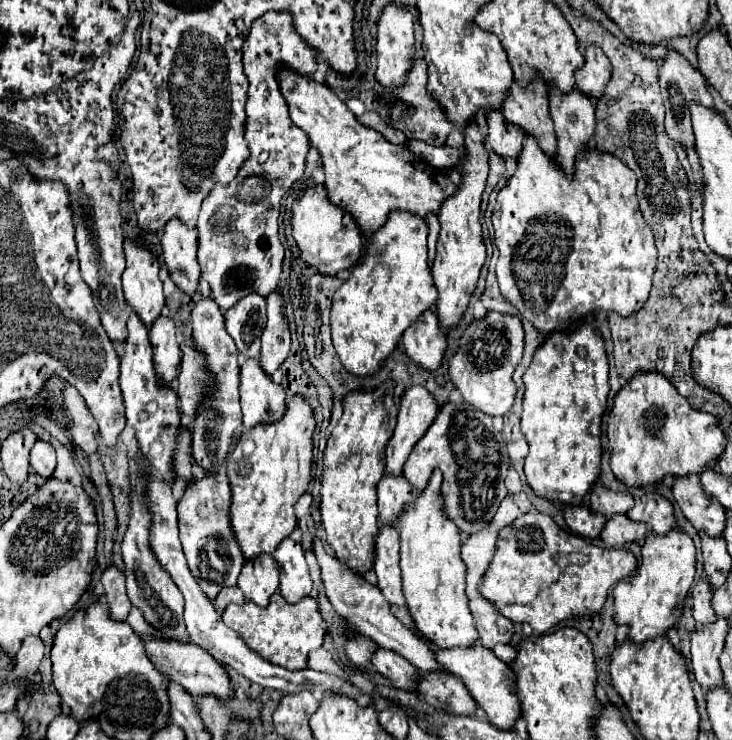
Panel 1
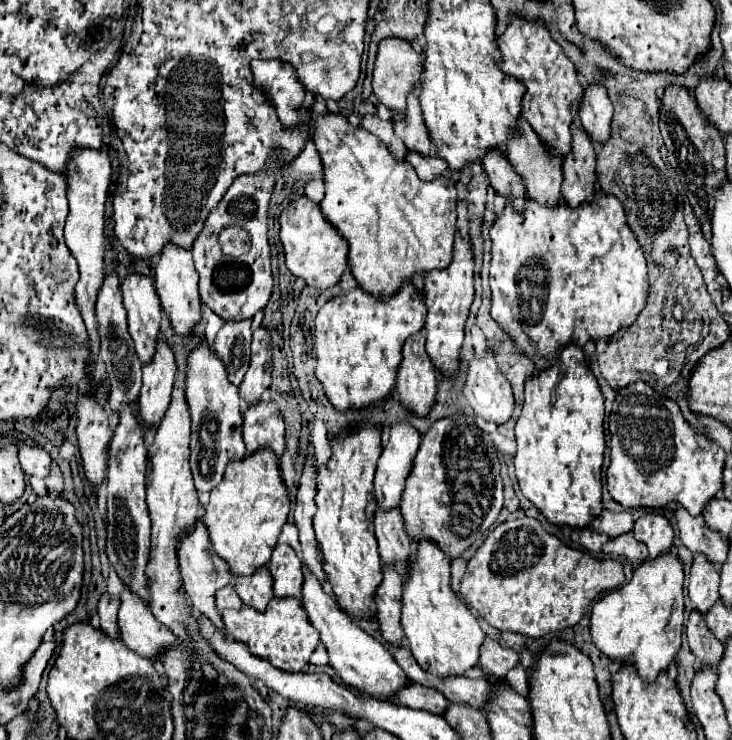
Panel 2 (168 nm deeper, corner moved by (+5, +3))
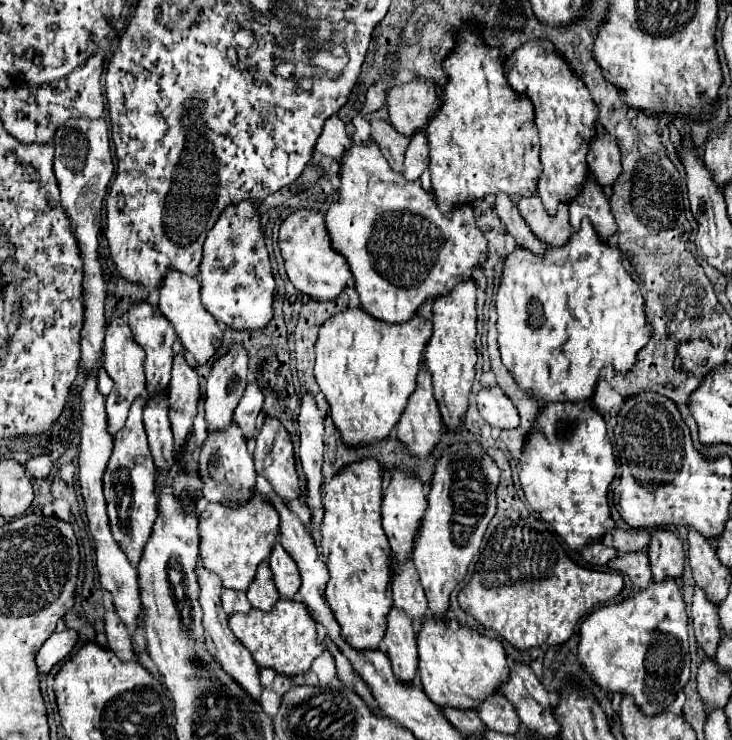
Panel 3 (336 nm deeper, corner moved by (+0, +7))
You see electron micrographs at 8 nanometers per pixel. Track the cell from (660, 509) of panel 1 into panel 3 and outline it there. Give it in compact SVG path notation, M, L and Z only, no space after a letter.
M654 529L648 545L650 567L654 573L654 581L662 581L666 577L680 579L684 567L684 549L680 539L666 529Z

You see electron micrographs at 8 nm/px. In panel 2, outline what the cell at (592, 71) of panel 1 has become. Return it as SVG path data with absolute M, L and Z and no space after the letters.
M589 85L585 89L579 113L583 131L591 137L593 143L603 145L609 139L611 119L613 119L613 105L607 97L607 89L601 85Z

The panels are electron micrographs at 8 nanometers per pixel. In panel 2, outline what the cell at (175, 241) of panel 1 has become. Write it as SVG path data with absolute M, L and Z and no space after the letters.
M169 243L157 265L155 265L155 289L157 295L161 299L161 307L163 311L169 315L171 319L171 327L179 337L189 337L195 333L195 327L201 321L201 301L199 301L199 291L197 291L197 271L193 267L193 259L191 259L191 251L181 249L173 243Z

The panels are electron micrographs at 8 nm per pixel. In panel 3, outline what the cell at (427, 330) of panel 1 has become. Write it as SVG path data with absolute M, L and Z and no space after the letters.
M422 361L416 381L416 391L410 395L406 409L396 425L396 437L418 457L428 457L440 439L442 417L434 399L432 375Z

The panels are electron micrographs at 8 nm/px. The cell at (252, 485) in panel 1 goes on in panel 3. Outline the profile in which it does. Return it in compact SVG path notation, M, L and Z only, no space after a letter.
M254 489L254 495L238 505L238 507L228 507L224 503L208 503L206 509L200 513L200 557L202 557L202 565L210 571L214 571L216 575L220 575L222 585L228 589L238 589L238 591L246 591L248 585L252 583L254 575L256 575L256 567L258 563L262 563L264 559L268 559L268 555L272 553L272 547L280 535L280 517L278 511L274 509L274 505L260 495Z

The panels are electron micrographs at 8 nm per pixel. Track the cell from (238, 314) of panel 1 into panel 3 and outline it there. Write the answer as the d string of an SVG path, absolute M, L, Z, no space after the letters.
M232 343L228 353L214 361L206 385L206 423L226 427L242 399L248 375L248 351L242 343Z

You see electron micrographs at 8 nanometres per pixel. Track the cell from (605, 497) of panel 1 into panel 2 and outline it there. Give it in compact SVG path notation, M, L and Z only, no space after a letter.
M603 511L597 519L593 519L591 529L595 533L605 533L607 537L615 537L615 535L623 535L623 533L631 533L633 527L633 517L631 513L611 513L611 511Z

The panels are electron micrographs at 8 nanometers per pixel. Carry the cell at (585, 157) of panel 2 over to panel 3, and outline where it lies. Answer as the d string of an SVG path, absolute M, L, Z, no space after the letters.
M588 175L584 187L580 189L580 195L576 195L570 203L570 223L576 231L584 217L592 221L600 239L608 241L616 233L616 223L612 219L608 195L602 191L602 187L592 175Z

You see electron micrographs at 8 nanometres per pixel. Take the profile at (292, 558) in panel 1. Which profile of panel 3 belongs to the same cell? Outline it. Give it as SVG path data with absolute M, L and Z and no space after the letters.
M276 543L276 547L272 549L268 565L272 567L274 583L276 583L280 597L292 599L298 593L302 579L300 579L300 573L298 573L294 559L284 551L284 547L280 543Z

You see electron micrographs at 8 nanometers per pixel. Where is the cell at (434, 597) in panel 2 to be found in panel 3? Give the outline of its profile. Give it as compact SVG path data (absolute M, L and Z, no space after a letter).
M426 615L426 619L422 619L416 645L420 657L418 671L422 689L430 697L430 701L440 707L476 709L484 697L492 695L500 687L500 683L508 679L510 669L502 643L474 631L468 625Z

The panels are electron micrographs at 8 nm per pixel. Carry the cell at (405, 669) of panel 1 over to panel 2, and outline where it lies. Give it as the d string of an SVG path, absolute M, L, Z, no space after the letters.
M411 683L411 687L405 687L397 695L397 703L403 707L411 709L421 709L421 711L435 711L435 715L445 715L449 701L445 699L443 693L439 693L433 687L423 687L417 683Z

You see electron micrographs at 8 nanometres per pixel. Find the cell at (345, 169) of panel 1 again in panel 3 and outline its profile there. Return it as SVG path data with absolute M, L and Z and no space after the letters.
M370 139L368 145L356 145L352 141L342 155L338 199L328 203L326 227L334 249L342 253L350 265L360 293L360 305L372 317L388 323L408 321L426 297L446 295L456 283L470 279L472 269L482 265L488 251L468 203L460 205L458 213L440 211L434 191L424 191L420 181L404 181L400 173L394 173L374 139Z

